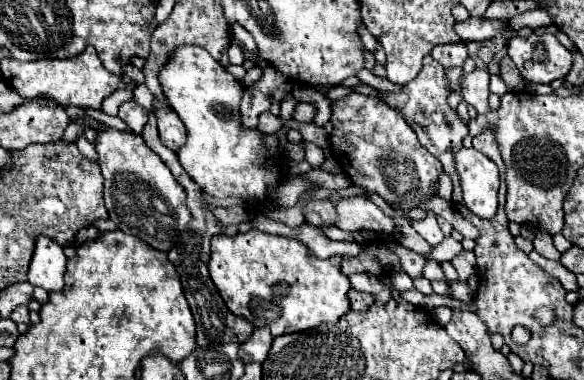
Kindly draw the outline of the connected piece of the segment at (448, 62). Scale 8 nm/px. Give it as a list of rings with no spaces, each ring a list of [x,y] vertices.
[[[456,42],[456,44],[442,44],[436,46],[432,52],[432,58],[438,60],[444,68],[454,68],[454,66],[462,66],[464,60],[468,58],[466,52],[466,44],[464,42]]]

